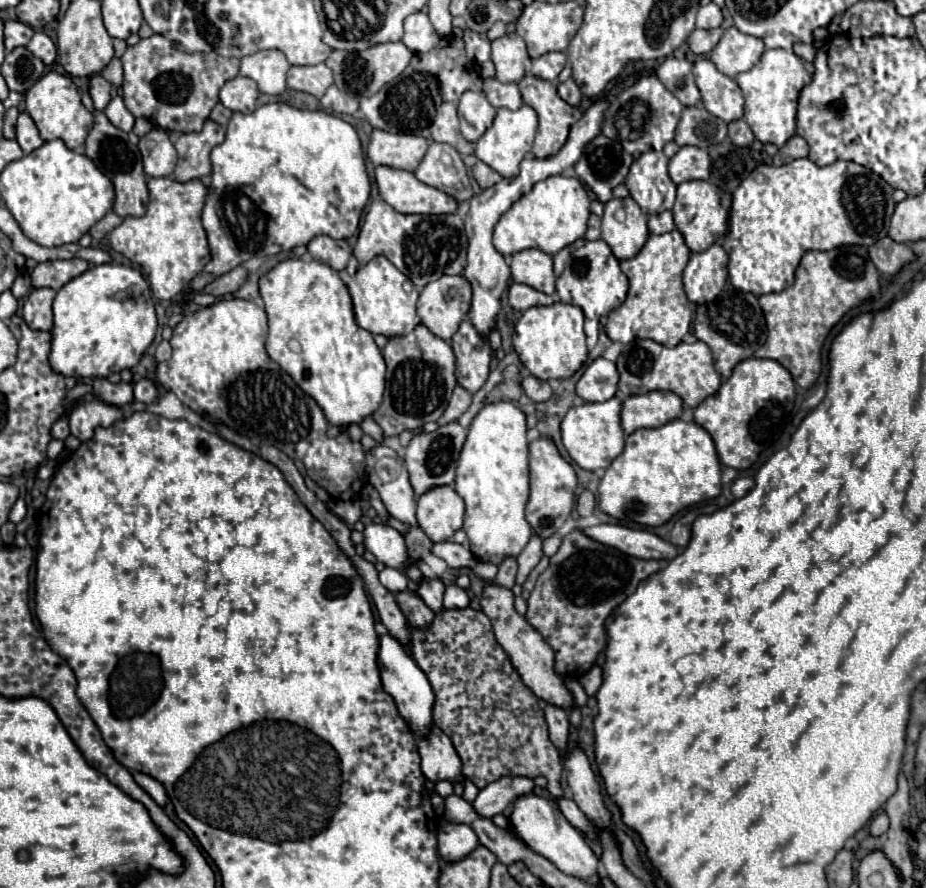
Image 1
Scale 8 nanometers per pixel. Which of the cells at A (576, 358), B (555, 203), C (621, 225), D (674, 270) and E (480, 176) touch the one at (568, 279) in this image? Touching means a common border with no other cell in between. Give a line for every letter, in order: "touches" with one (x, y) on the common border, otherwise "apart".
A: touches (573, 305)
B: touches (566, 245)
C: touches (610, 249)
D: touches (627, 290)
E: apart

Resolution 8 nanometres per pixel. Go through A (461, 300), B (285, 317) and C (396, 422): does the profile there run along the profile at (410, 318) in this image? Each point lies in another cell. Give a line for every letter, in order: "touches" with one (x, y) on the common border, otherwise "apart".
A: touches (416, 306)
B: touches (355, 316)
C: touches (405, 334)

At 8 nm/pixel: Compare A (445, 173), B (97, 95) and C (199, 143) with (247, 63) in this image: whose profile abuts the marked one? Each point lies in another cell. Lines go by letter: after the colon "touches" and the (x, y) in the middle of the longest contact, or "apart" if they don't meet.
A: apart
B: apart
C: apart

